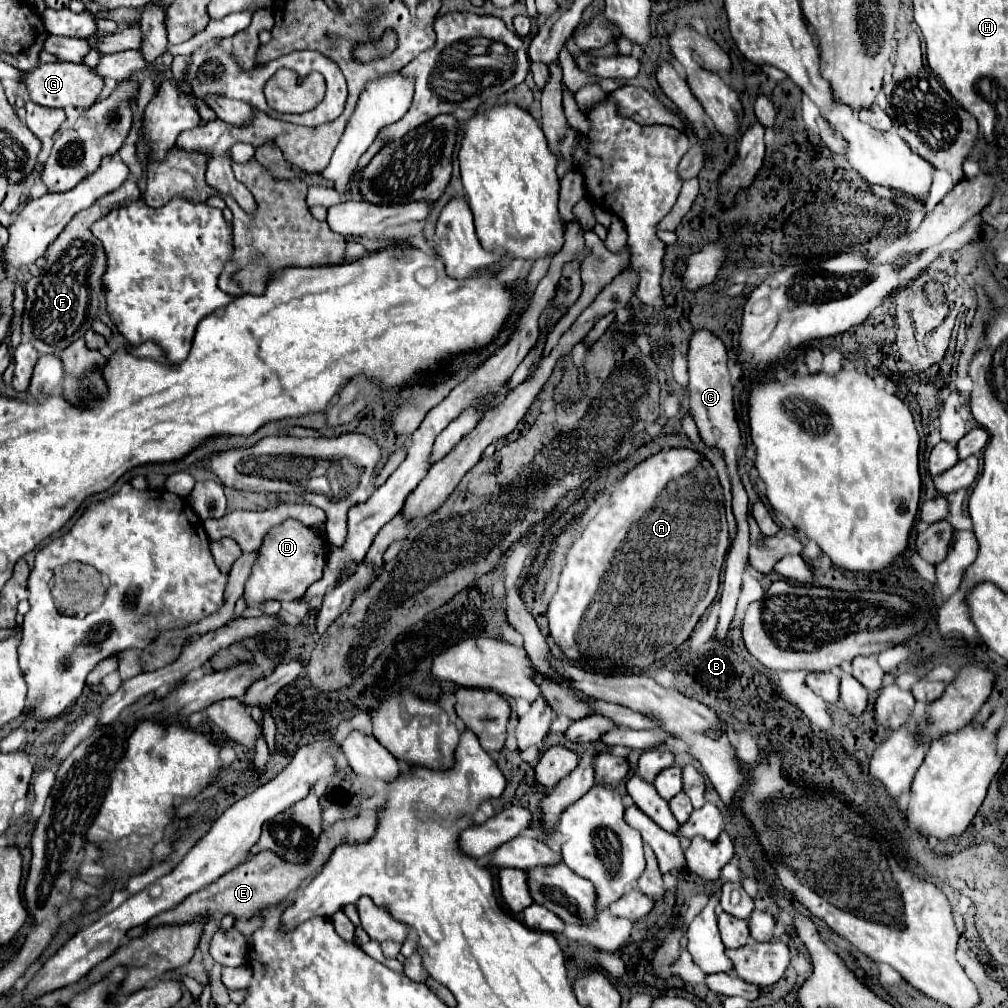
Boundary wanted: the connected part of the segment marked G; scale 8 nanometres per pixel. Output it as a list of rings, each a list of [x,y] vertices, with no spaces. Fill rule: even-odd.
[[[73,62],[41,64],[33,72],[29,72],[23,82],[27,82],[31,100],[41,106],[49,106],[49,108],[63,108],[69,104],[77,106],[77,108],[89,108],[89,106],[93,106],[95,98],[101,94],[103,86],[105,86],[103,76],[95,74],[85,64],[73,64]]]

